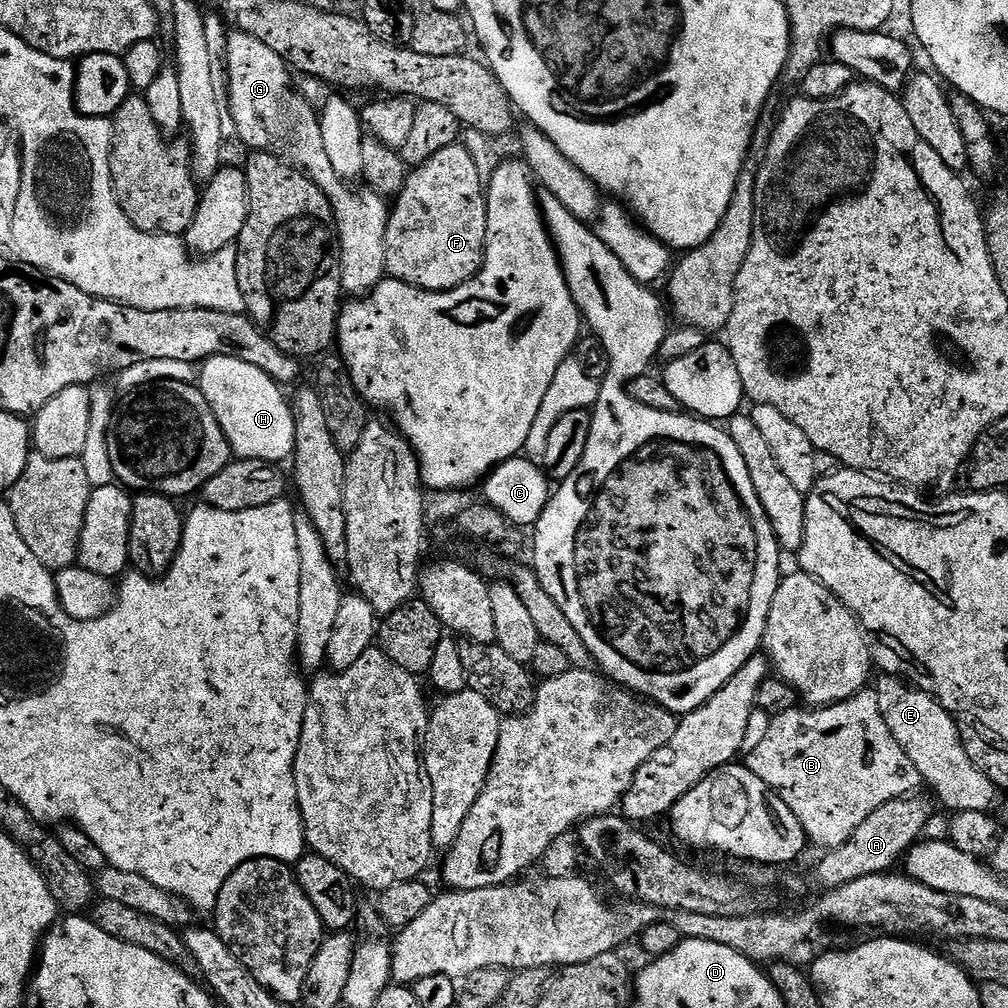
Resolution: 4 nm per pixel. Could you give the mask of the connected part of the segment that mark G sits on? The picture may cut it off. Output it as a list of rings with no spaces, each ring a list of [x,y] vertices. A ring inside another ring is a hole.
[[[245,32],[228,34],[228,108],[237,123],[239,142],[252,152],[269,152],[290,166],[307,172],[332,203],[336,215],[336,233],[340,239],[340,269],[342,286],[352,298],[363,298],[385,279],[386,230],[390,204],[374,191],[355,192],[330,166],[326,145],[322,142],[322,126],[317,109],[300,92],[292,92],[290,65],[266,42],[258,42]]]

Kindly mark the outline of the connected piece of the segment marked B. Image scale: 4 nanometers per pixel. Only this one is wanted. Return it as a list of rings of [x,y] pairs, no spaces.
[[[875,691],[859,692],[856,696],[851,696],[849,700],[829,704],[827,708],[804,710],[808,712],[800,711],[783,712],[780,716],[771,717],[772,720],[766,738],[755,747],[752,753],[746,756],[746,766],[751,772],[758,774],[758,778],[762,778],[762,782],[766,782],[766,786],[780,796],[782,802],[786,802],[786,806],[790,806],[790,810],[794,810],[794,818],[798,818],[798,822],[802,822],[802,830],[808,835],[809,841],[813,845],[817,844],[820,850],[842,846],[842,842],[846,842],[850,838],[850,834],[854,834],[854,830],[858,830],[858,826],[862,826],[862,822],[866,822],[866,818],[870,818],[870,814],[874,814],[874,810],[878,810],[878,806],[882,806],[891,800],[911,796],[919,789],[916,787],[921,786],[922,779],[918,770],[915,769],[914,763],[910,762],[905,750],[902,750],[898,742],[895,741],[894,735],[886,726],[886,722],[883,721]]]

